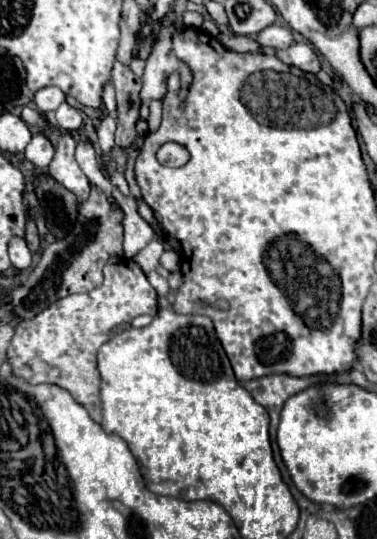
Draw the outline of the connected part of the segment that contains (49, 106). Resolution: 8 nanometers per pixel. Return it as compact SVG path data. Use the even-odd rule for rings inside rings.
M46 86L46 88L40 88L36 94L34 94L34 104L40 112L52 112L56 110L60 104L64 102L64 92L58 88L58 86Z

